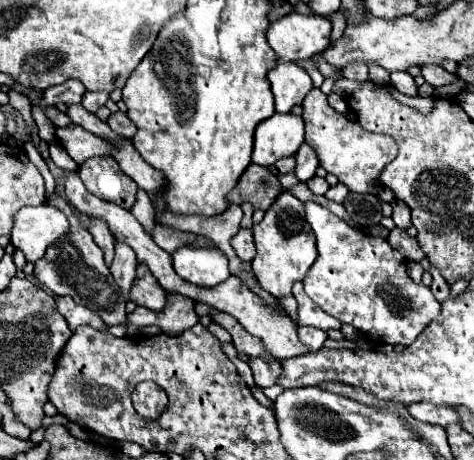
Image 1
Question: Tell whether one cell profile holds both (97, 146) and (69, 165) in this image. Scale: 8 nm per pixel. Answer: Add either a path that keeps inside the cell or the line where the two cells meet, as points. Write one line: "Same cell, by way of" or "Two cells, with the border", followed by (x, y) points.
Two cells, with the border (55, 140), (79, 164)

